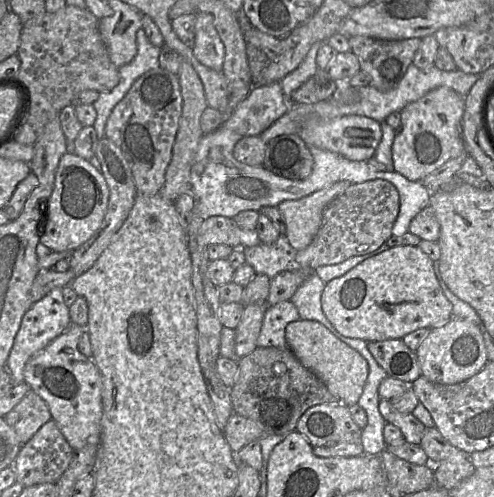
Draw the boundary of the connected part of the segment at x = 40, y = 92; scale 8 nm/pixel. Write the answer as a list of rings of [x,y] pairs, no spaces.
[[[67,5],[64,8],[61,8],[57,12],[49,13],[46,12],[42,17],[37,17],[22,25],[21,35],[20,35],[20,44],[16,55],[21,61],[20,69],[17,74],[17,77],[25,83],[28,87],[30,93],[30,108],[27,116],[23,120],[21,126],[19,127],[14,141],[23,144],[33,146],[42,134],[45,126],[55,117],[59,115],[59,112],[65,107],[71,104],[72,99],[80,92],[85,90],[95,90],[100,93],[109,92],[114,87],[116,87],[120,80],[119,68],[111,61],[109,57],[108,50],[103,42],[99,31],[99,19],[94,16],[88,9],[79,8],[73,5]]]

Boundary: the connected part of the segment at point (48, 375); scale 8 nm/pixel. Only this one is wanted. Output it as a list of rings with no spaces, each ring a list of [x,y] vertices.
[[[71,323],[68,329],[34,355],[24,369],[24,382],[47,404],[52,420],[77,451],[87,443],[100,445],[102,407],[102,378],[95,362],[78,349],[85,327]]]

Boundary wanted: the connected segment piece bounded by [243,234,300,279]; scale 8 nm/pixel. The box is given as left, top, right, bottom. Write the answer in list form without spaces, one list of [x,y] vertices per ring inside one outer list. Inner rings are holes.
[[[280,234],[275,243],[260,243],[243,248],[243,251],[246,262],[256,274],[266,275],[269,279],[281,272],[300,268],[295,259],[297,250],[290,245],[286,234]]]

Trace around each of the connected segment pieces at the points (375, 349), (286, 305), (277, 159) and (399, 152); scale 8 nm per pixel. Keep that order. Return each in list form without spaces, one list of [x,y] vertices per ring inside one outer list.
[[[402,339],[367,342],[367,348],[387,376],[409,385],[421,376],[416,352],[408,348]]]
[[[290,300],[268,305],[256,341],[257,347],[287,348],[285,328],[290,322],[299,319],[297,308]]]
[[[284,134],[266,143],[263,167],[292,180],[304,180],[311,174],[313,156],[307,144],[296,134]]]
[[[449,87],[429,91],[401,112],[401,125],[392,144],[393,170],[410,181],[422,181],[428,174],[466,151],[462,138],[465,96]]]

